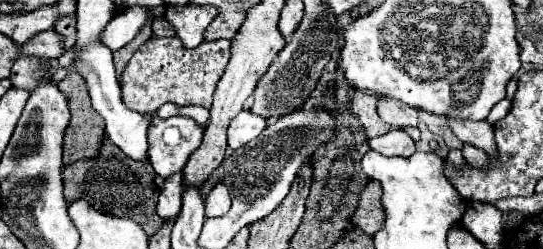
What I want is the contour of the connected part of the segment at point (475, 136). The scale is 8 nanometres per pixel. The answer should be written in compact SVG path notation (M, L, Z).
M449 118L447 124L461 142L483 148L487 154L495 154L497 148L495 148L495 138L493 138L493 126L487 120L473 122L473 120Z

